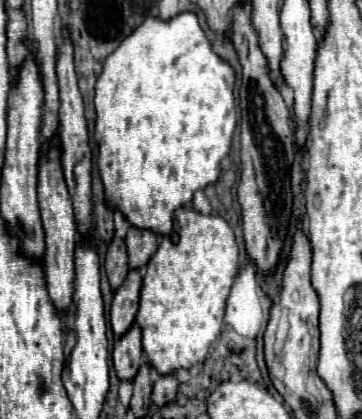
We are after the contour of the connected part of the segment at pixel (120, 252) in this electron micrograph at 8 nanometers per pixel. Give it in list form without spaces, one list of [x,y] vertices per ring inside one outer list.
[[[113,239],[105,257],[105,271],[109,277],[109,283],[115,289],[119,289],[129,273],[129,265],[127,265],[127,249],[125,249],[125,241],[121,239]]]

